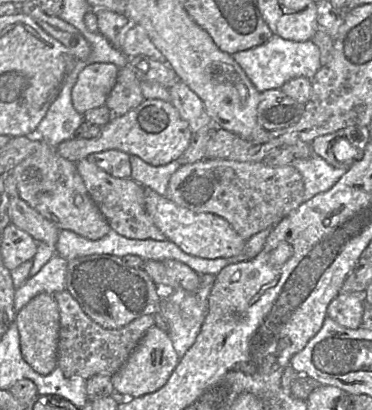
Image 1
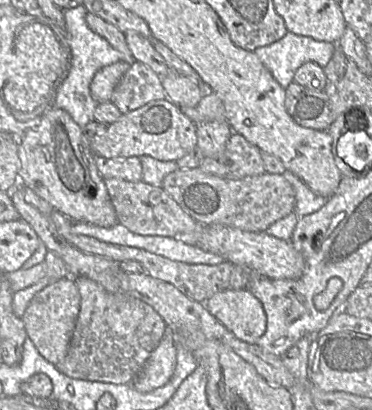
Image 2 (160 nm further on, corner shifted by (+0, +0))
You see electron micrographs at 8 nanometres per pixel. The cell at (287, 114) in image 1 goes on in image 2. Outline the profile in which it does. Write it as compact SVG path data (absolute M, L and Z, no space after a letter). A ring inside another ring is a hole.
M292 82L285 92L285 108L300 126L324 131L335 120L324 90L309 89Z

